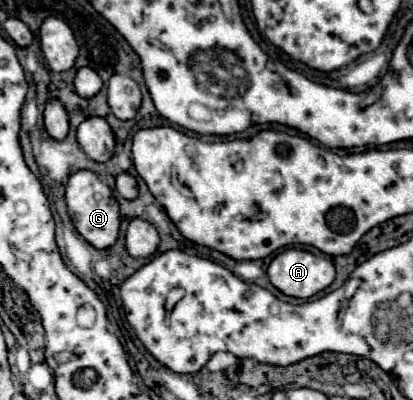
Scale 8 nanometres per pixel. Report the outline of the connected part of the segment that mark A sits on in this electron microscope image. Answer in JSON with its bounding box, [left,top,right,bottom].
[267,248,335,298]

